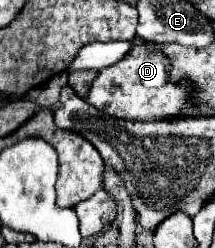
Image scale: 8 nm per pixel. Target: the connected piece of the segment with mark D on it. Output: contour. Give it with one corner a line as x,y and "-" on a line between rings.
136,45
122,61
98,71
98,77
94,79
84,101
104,115
126,121
172,119
178,111
190,109
192,103
186,97
188,87
184,83
172,83
168,71
170,61
158,49
154,49
152,45

